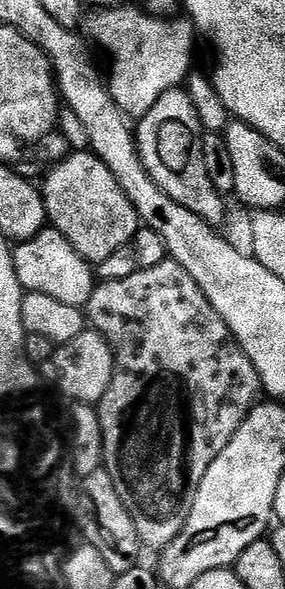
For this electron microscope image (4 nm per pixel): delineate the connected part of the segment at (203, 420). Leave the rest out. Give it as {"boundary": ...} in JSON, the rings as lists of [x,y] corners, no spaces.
{"boundary":[[[165,261],[153,267],[141,267],[140,270],[130,273],[130,277],[122,277],[122,281],[97,282],[86,308],[86,319],[94,330],[110,344],[116,357],[116,368],[114,377],[110,381],[110,389],[106,389],[106,397],[102,397],[102,401],[98,404],[100,428],[104,438],[103,466],[110,473],[110,477],[114,481],[114,489],[118,489],[118,497],[122,497],[122,505],[126,505],[126,509],[134,521],[134,529],[138,529],[141,544],[147,550],[149,547],[153,553],[159,553],[170,545],[170,541],[174,541],[174,537],[178,537],[178,533],[182,533],[182,529],[190,517],[190,509],[198,485],[202,485],[202,477],[206,477],[206,469],[210,469],[214,457],[218,457],[218,453],[222,453],[222,449],[226,449],[226,445],[232,440],[236,430],[240,428],[240,422],[257,402],[256,391],[261,390],[260,378],[250,357],[246,357],[243,349],[236,344],[236,339],[230,333],[226,321],[222,321],[222,317],[218,317],[214,305],[210,305],[210,301],[206,301],[202,289],[198,289],[194,277],[190,277],[190,273],[186,273],[186,269],[182,269],[182,265],[177,263]]]}

